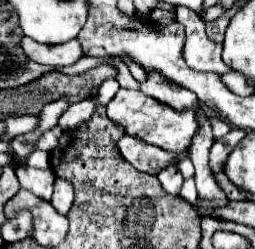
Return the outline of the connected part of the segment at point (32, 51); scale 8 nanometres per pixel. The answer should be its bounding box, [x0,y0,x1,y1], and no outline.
[21,38,83,68]

